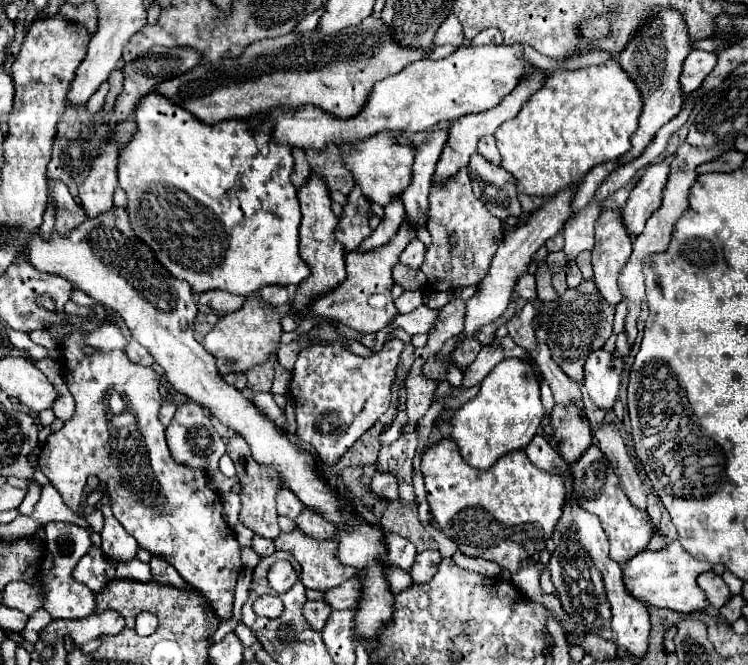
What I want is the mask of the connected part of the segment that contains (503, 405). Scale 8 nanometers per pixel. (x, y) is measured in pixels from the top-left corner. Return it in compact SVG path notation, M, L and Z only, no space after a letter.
M518 358L502 360L480 384L480 392L450 418L450 438L458 444L462 458L478 470L488 470L508 452L522 450L534 438L544 416L540 386L528 364Z

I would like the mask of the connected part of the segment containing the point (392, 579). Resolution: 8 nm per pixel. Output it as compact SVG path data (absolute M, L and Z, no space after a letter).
M386 566L384 570L386 570L386 578L388 578L390 588L394 590L394 594L398 594L398 592L402 592L402 590L406 590L406 588L410 588L414 584L412 578L410 578L410 574L406 570L402 570L402 568Z

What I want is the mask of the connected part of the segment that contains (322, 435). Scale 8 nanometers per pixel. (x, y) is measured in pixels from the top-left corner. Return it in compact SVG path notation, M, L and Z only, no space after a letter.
M394 338L384 344L380 354L368 358L356 356L340 344L314 344L298 354L288 390L296 400L296 436L312 444L322 462L334 464L388 410L402 350L404 342Z

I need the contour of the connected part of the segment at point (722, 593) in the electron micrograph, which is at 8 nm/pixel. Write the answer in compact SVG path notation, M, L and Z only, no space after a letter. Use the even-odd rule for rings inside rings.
M714 572L700 574L698 576L698 586L704 590L704 594L706 594L712 608L722 608L732 596L726 582L720 576L716 576Z

